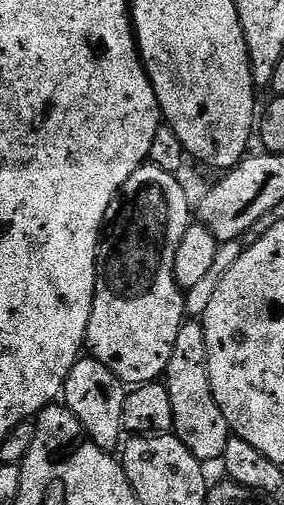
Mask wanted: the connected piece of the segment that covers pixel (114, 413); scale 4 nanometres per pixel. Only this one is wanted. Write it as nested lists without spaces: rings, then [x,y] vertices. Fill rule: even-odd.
[[[79,358],[68,374],[65,386],[62,387],[62,396],[64,406],[78,419],[88,439],[96,446],[114,450],[119,447],[124,436],[122,419],[127,391],[127,385],[118,380],[116,374],[108,370],[108,366],[93,358]]]

